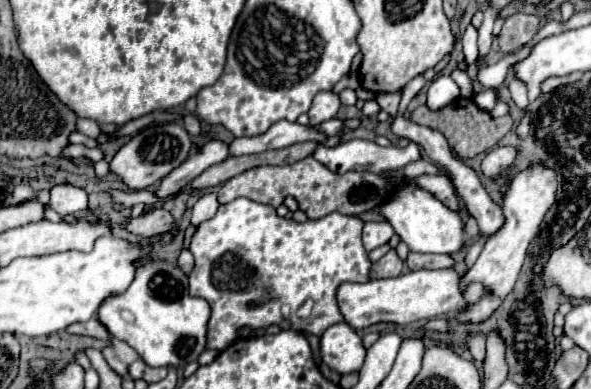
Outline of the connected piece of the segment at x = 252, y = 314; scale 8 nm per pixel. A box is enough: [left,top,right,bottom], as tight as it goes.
[189,198,371,352]

